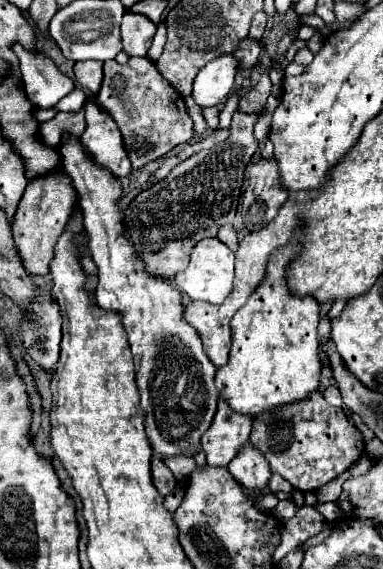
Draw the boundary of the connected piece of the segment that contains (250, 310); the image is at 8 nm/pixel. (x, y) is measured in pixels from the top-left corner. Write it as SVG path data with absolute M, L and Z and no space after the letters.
M293 241L293 245L277 249L269 261L267 277L261 281L261 285L255 289L255 293L249 297L249 301L235 313L231 319L231 353L229 363L217 369L215 375L215 387L219 391L219 397L227 401L227 405L239 413L247 415L251 419L259 417L265 411L285 407L299 403L309 397L309 393L317 391L319 387L319 343L317 343L317 325L319 325L319 305L317 301L311 301L311 297L293 297L285 285L285 265L287 261L299 251L299 241Z

